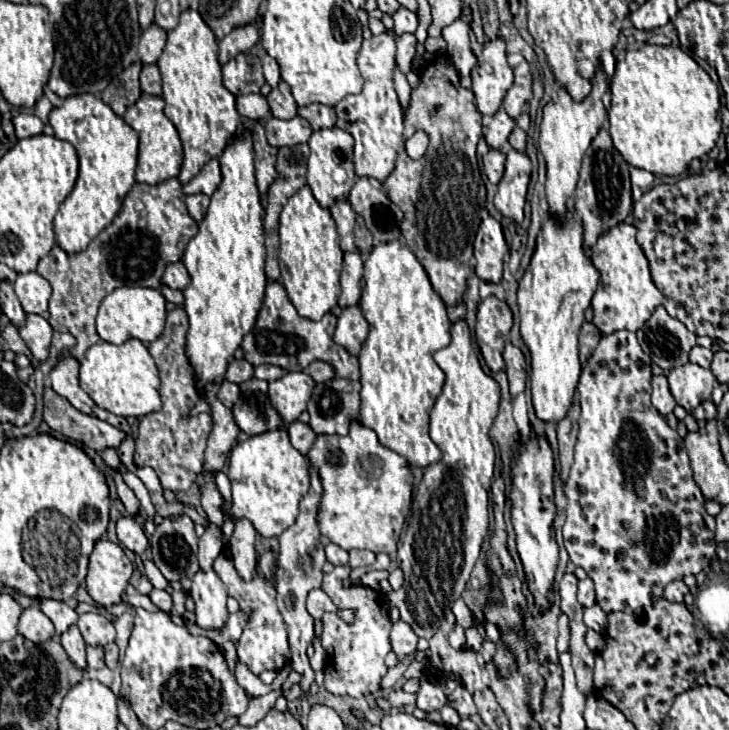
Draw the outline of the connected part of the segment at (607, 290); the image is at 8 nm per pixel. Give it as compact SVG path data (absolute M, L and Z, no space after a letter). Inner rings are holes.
M621 223L607 235L603 235L593 247L591 247L591 261L595 269L599 271L599 287L593 295L593 323L601 329L601 333L613 333L619 329L637 331L645 325L649 315L655 311L657 305L661 305L661 291L653 285L649 275L649 263L641 251L641 247L635 241L637 229L633 225Z

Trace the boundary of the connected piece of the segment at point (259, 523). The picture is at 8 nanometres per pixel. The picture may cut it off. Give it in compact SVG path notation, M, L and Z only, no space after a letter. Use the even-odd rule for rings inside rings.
M269 431L269 435L255 435L249 437L243 443L237 443L231 451L229 457L229 481L231 481L231 489L233 489L233 497L231 497L231 519L233 521L241 521L241 519L249 519L255 527L255 531L265 537L279 537L287 527L291 527L299 515L299 501L303 499L303 495L309 491L309 471L307 471L307 459L293 449L293 445L289 443L289 435L287 431Z

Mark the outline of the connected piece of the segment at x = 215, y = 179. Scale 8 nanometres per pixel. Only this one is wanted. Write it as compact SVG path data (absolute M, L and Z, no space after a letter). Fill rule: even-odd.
M213 157L185 187L185 195L193 195L193 193L205 193L205 195L213 195L217 191L221 183L221 167L219 167L219 157Z

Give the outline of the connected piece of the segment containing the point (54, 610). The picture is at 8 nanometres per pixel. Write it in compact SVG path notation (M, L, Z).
M39 599L39 605L41 605L41 611L53 621L57 635L63 635L79 619L75 609L71 609L67 603L53 601L53 599Z

